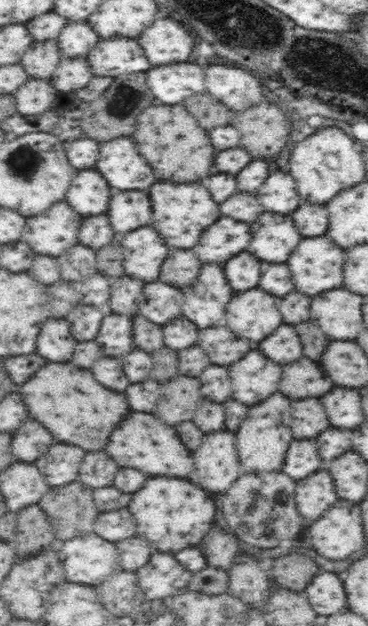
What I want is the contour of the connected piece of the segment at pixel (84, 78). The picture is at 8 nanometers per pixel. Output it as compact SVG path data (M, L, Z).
M76 56L59 61L49 79L56 90L66 92L82 89L94 76L86 57Z

